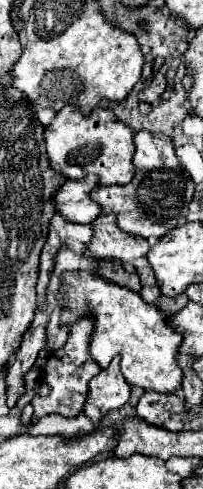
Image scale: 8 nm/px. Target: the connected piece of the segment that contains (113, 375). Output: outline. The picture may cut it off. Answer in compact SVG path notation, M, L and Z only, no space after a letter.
M113 358L107 370L101 370L89 382L89 393L83 414L97 424L109 410L121 408L129 400L127 382L119 370L119 358Z

